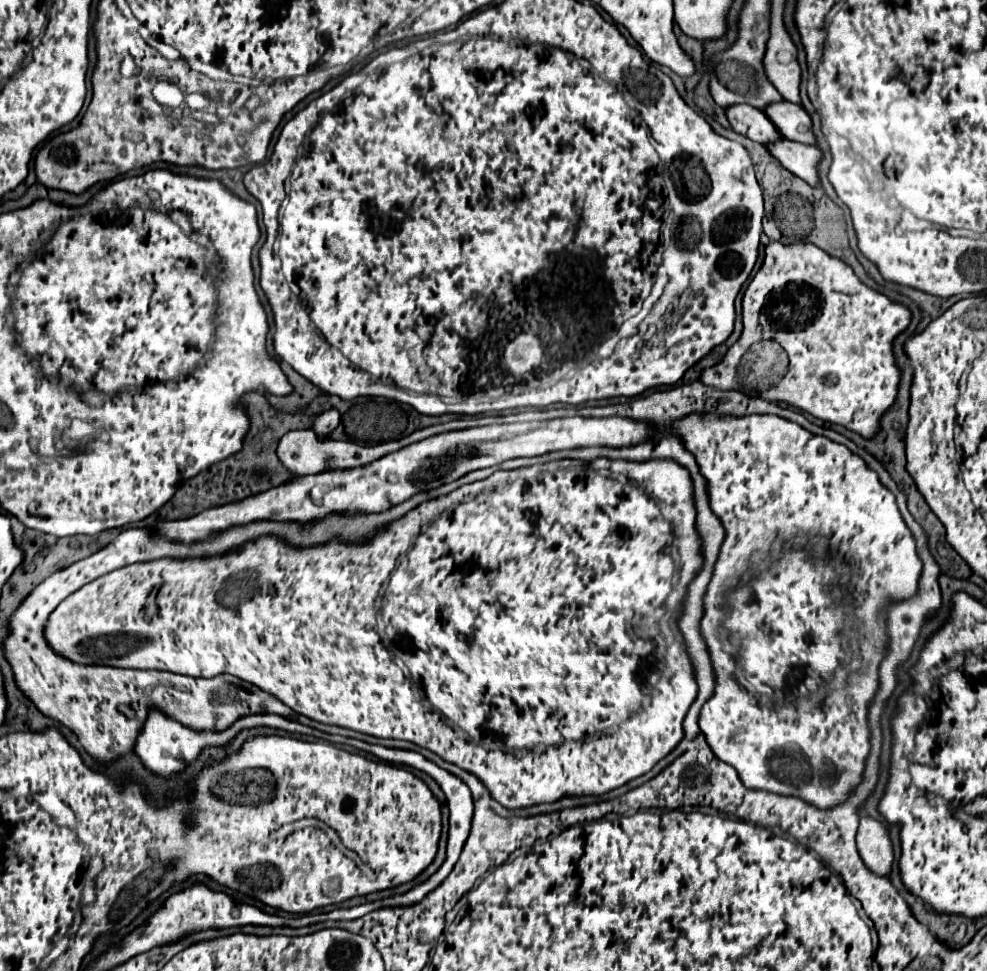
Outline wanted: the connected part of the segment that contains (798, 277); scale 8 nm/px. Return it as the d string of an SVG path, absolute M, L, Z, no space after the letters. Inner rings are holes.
M772 241L766 245L766 257L762 267L752 277L744 293L742 311L744 311L744 331L740 339L726 351L720 363L702 371L700 381L704 385L714 387L718 391L732 391L732 389L748 391L748 385L744 385L744 381L748 381L748 377L756 381L756 369L752 369L752 365L760 365L760 369L764 369L764 373L760 373L760 389L770 387L768 391L758 393L764 401L770 401L770 403L782 401L782 403L794 405L822 421L844 425L850 431L862 435L864 439L874 439L880 433L880 419L894 405L898 387L900 387L900 369L896 367L892 343L910 325L912 313L906 305L896 303L890 297L866 287L856 277L850 265L846 265L842 259L828 255L814 243L784 245L780 241ZM760 317L768 321L768 333L764 325L760 325ZM776 327L780 331L780 337L774 339ZM736 369L740 377L744 377L744 381L738 381Z

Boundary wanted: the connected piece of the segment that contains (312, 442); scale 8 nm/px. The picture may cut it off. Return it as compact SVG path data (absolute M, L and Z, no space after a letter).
M312 429L288 431L278 443L280 463L294 475L310 475L326 469L348 469L344 447L352 441L322 441Z

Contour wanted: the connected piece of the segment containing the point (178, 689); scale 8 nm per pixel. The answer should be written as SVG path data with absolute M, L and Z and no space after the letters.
M252 521L246 525L234 525L232 529L224 529L220 533L214 533L212 537L204 539L204 541L196 541L196 545L186 545L186 543L178 543L172 539L166 539L164 535L160 535L154 527L136 527L136 529L124 530L113 541L110 541L104 549L100 549L98 553L50 575L48 579L44 579L42 585L38 585L30 597L16 609L16 613L10 619L10 637L4 641L4 651L6 657L14 669L14 677L16 677L16 685L24 691L24 695L28 695L28 699L34 701L34 705L50 719L66 725L68 729L72 729L80 741L80 745L84 747L84 751L98 763L98 765L110 765L114 761L118 761L120 757L124 757L126 753L134 751L136 739L146 723L146 717L150 713L150 709L160 709L166 717L170 717L172 721L178 721L182 727L192 729L192 731L214 731L220 733L228 727L232 727L238 719L250 715L250 713L278 713L284 715L284 705L280 705L280 701L276 701L274 697L268 697L268 693L260 693L260 689L256 689L254 685L248 685L246 681L240 681L238 677L232 675L218 675L212 679L196 679L196 677L180 677L176 673L164 673L164 671L142 671L142 669L120 669L120 667L108 667L108 665L82 665L82 663L74 663L58 653L52 651L52 647L48 645L46 637L44 637L44 629L46 629L46 621L52 615L52 611L56 609L56 605L60 605L60 601L64 601L68 595L76 593L76 589L82 589L82 585L86 585L88 581L94 581L100 575L106 575L111 571L125 567L127 565L146 562L156 559L156 557L192 557L192 555L204 555L204 553L226 553L232 551L236 547L240 547L244 541L256 539L260 535L266 535L266 521Z

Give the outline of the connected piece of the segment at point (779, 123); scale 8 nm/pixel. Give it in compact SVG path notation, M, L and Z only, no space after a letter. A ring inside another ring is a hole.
M782 101L782 103L770 105L768 111L764 111L764 113L780 129L780 133L784 133L786 139L798 141L798 143L804 143L804 145L816 145L812 121L810 121L810 115L806 113L804 107Z

